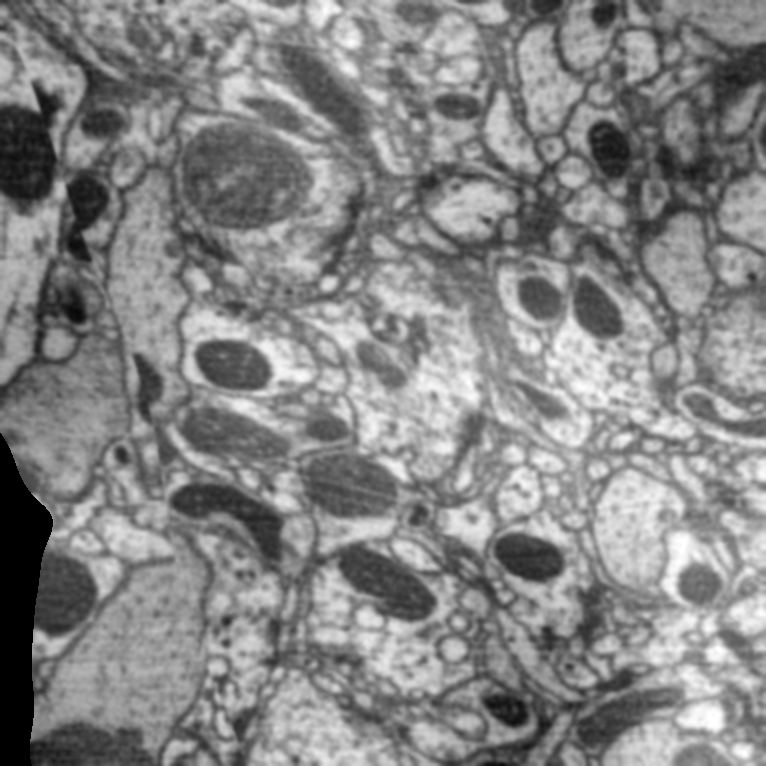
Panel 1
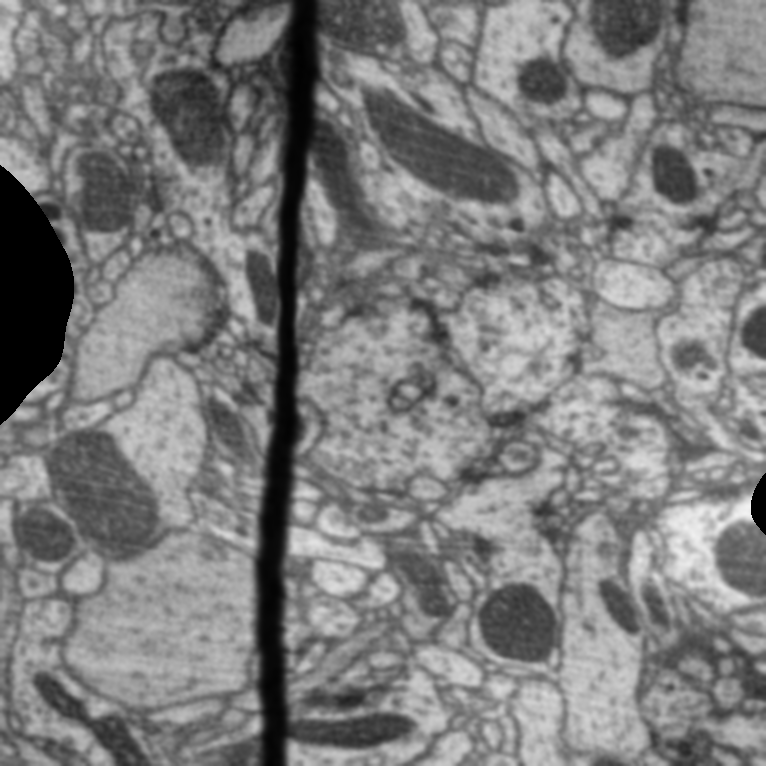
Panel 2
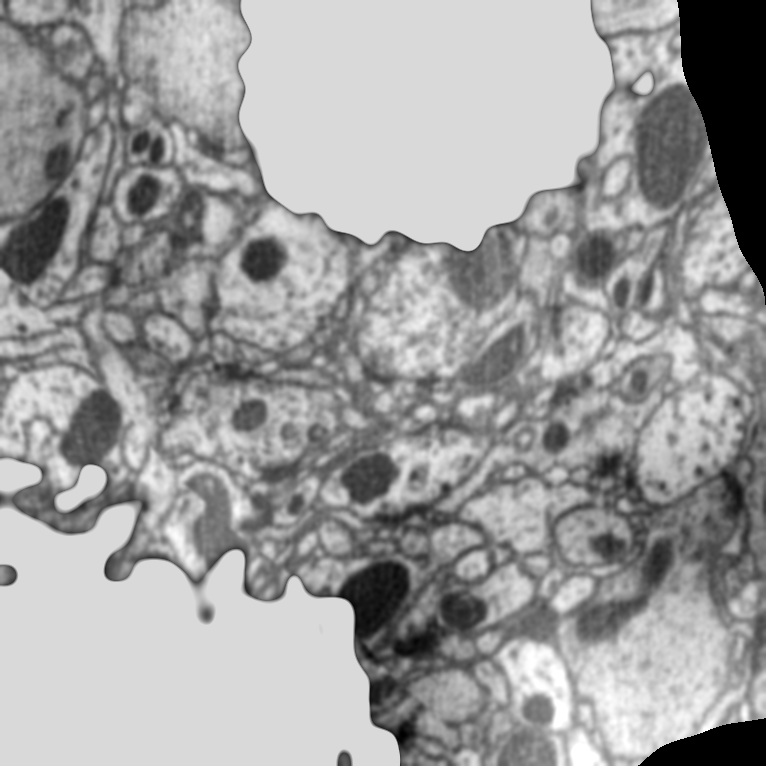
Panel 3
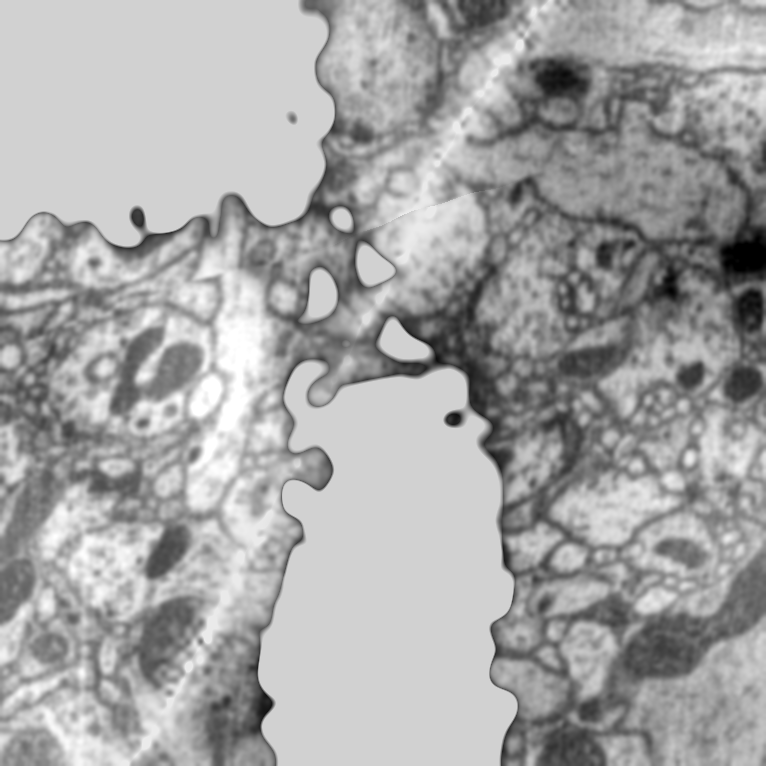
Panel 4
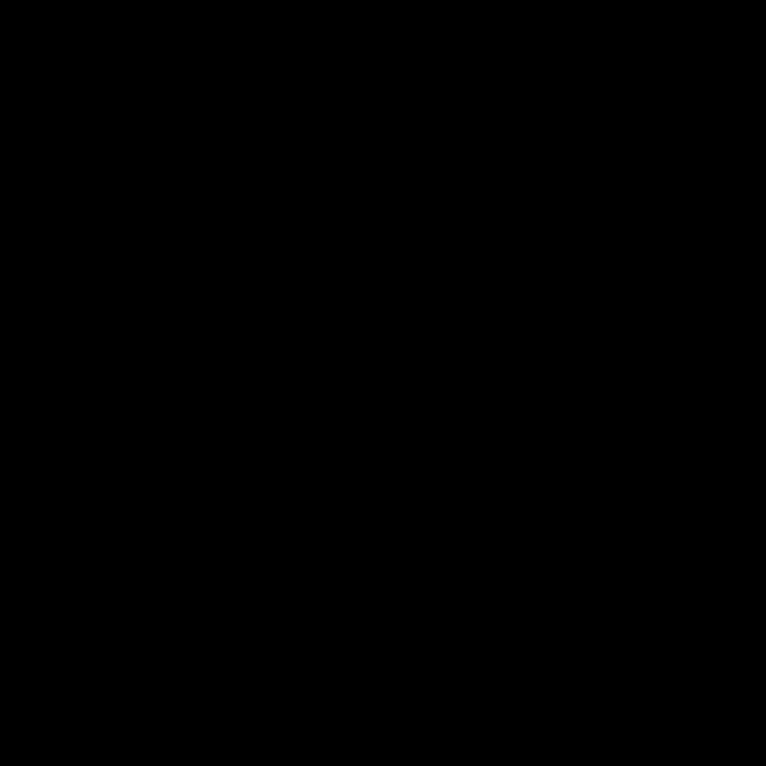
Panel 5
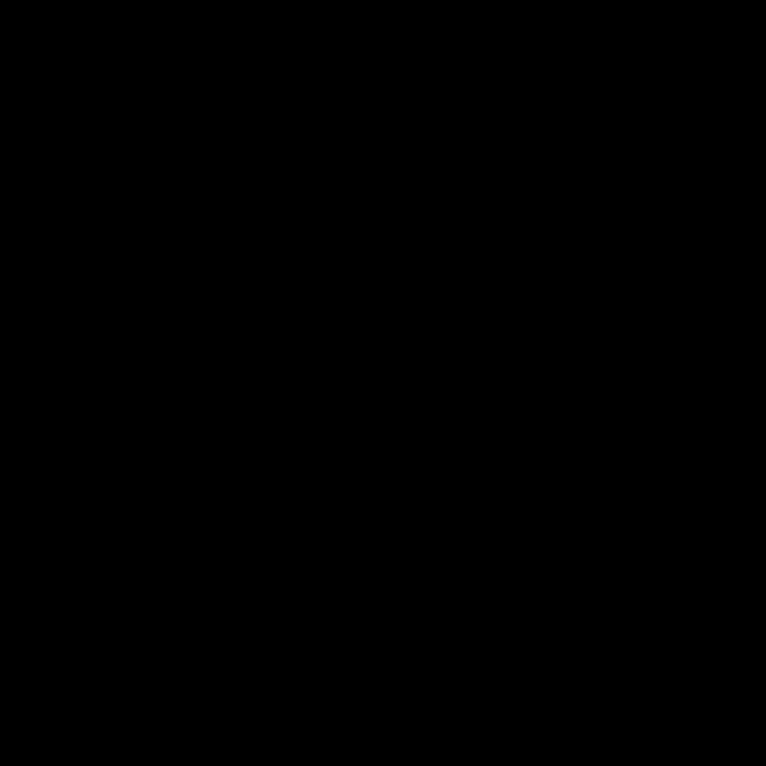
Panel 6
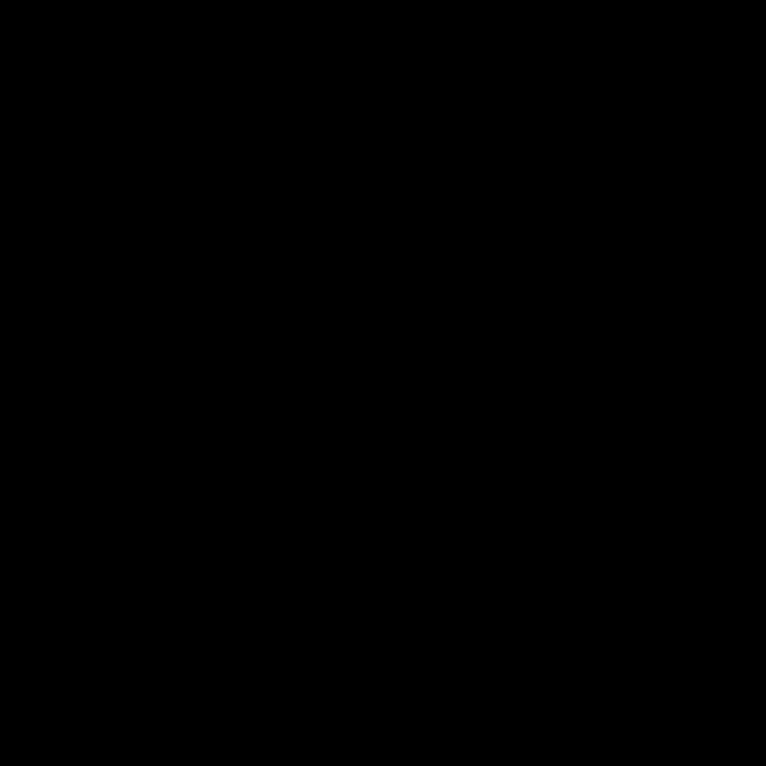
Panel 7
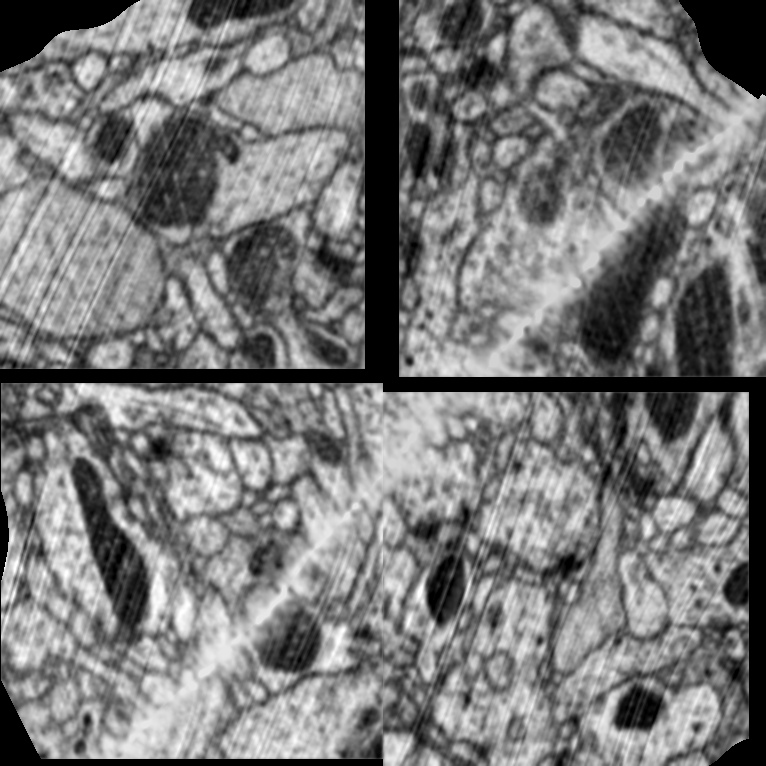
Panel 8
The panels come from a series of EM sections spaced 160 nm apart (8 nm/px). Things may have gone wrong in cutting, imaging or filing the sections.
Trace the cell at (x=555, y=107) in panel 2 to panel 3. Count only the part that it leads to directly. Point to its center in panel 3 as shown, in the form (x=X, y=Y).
(x=521, y=514)

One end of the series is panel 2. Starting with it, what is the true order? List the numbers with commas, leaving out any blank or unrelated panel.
2, 8, 1, 3, 4

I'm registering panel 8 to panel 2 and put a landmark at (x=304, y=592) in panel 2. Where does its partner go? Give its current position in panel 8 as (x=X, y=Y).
(x=227, y=433)

